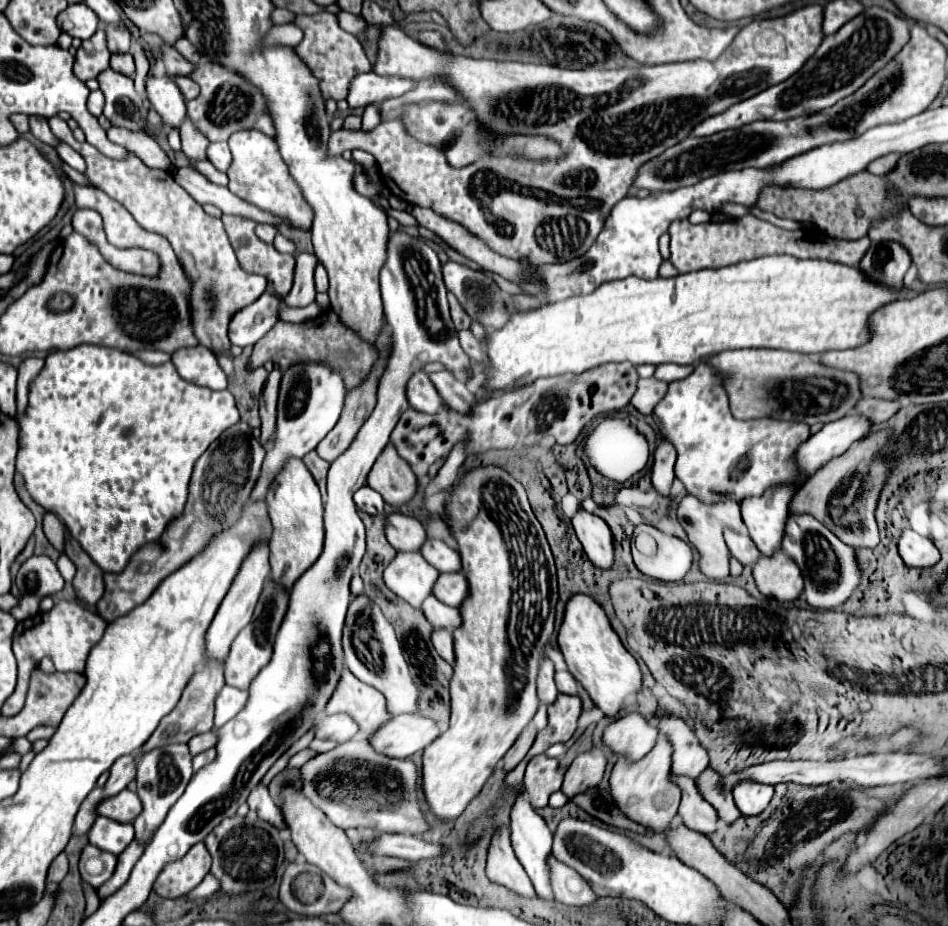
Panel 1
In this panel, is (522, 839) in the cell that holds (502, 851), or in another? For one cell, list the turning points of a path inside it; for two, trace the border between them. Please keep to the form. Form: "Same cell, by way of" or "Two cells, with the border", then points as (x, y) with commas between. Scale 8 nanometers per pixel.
Two cells, with the border (509, 829), (510, 840), (517, 859), (519, 859), (523, 869), (527, 872), (535, 888), (536, 896)

